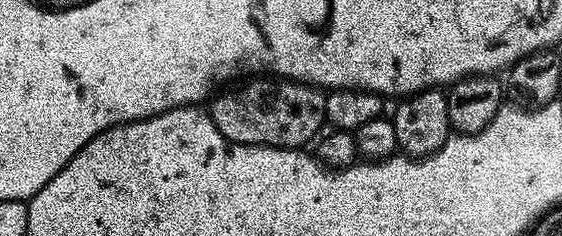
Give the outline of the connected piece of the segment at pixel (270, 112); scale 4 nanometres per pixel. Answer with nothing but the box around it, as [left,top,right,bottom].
[209,78,327,150]

